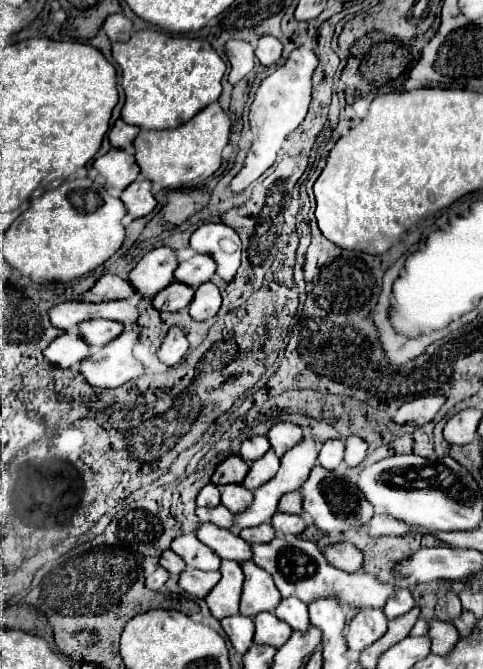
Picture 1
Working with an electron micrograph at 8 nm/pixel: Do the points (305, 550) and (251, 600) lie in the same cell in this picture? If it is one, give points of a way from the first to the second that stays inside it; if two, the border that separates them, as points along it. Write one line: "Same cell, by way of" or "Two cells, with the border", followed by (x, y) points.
Two cells, with the border (252, 560), (258, 567), (272, 575), (277, 590), (283, 598)

